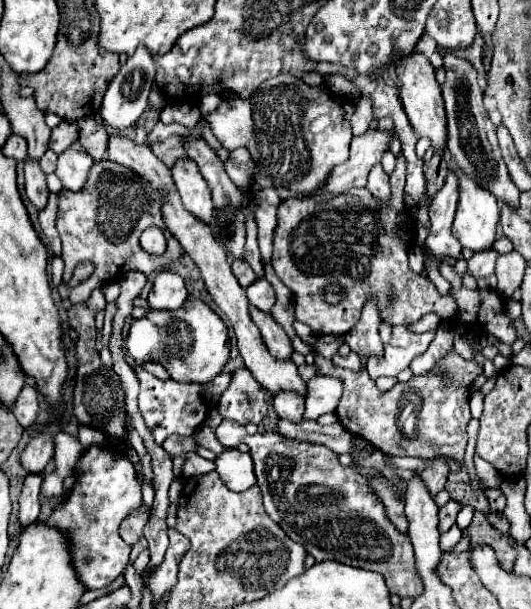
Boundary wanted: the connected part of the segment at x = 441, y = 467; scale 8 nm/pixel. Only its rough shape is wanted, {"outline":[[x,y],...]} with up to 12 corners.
{"outline":[[434,458],[418,476],[430,496],[444,488],[448,466]]}

